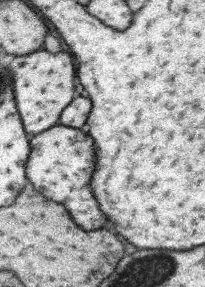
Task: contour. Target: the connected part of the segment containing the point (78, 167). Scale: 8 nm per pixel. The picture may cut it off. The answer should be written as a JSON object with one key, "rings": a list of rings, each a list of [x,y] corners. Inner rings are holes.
{"rings":[[[78,96],[64,110],[64,118],[60,118],[62,126],[54,126],[44,134],[38,134],[32,140],[32,158],[28,160],[28,178],[50,200],[62,202],[72,210],[72,216],[84,230],[96,230],[106,222],[106,216],[98,210],[96,196],[92,192],[92,174],[96,170],[96,142],[90,134],[84,132],[84,124],[88,122],[88,114],[92,112],[92,100]]]}

